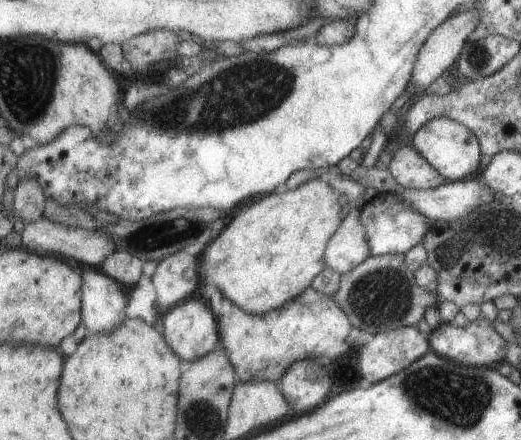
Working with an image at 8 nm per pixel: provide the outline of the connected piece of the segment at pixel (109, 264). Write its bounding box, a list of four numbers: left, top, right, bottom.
[103,251,144,286]

